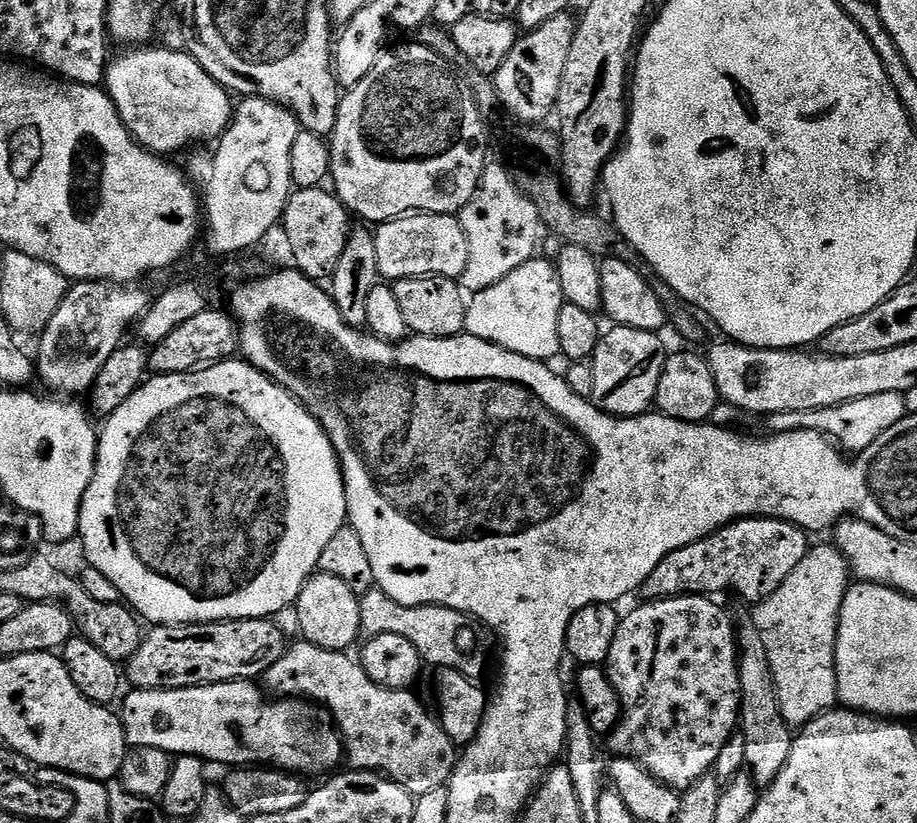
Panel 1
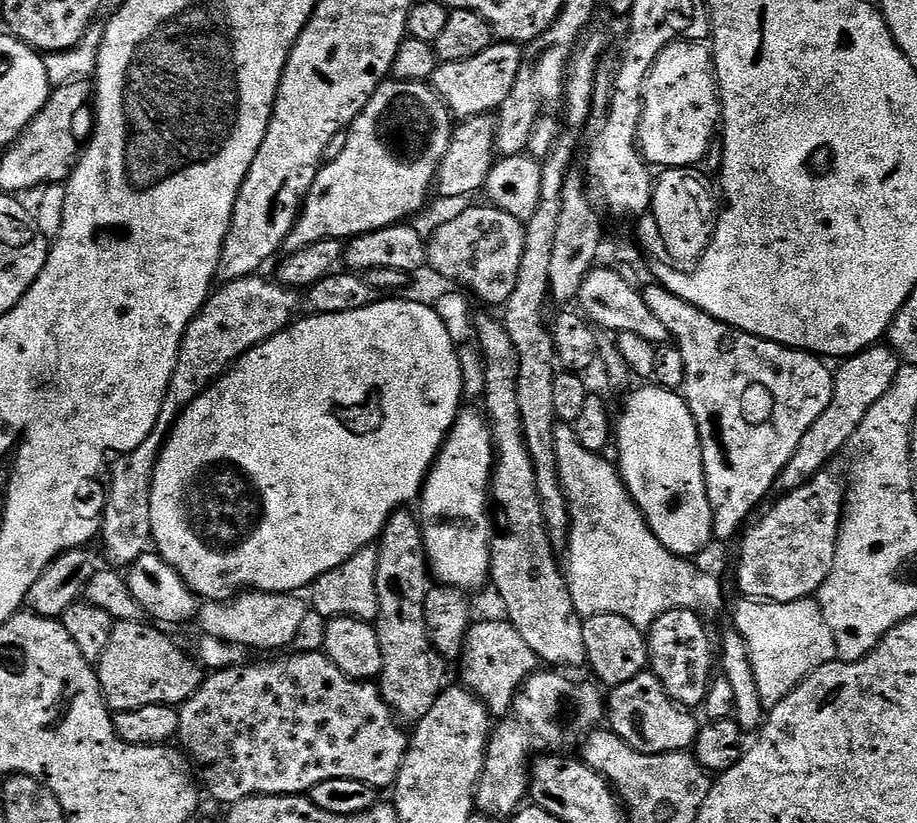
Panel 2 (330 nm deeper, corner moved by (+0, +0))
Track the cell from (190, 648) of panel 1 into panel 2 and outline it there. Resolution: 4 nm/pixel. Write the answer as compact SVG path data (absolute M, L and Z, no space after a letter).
M117 620L112 625L106 654L95 665L104 700L113 713L138 710L142 706L179 706L204 683L201 665L167 636L167 631L140 620Z

